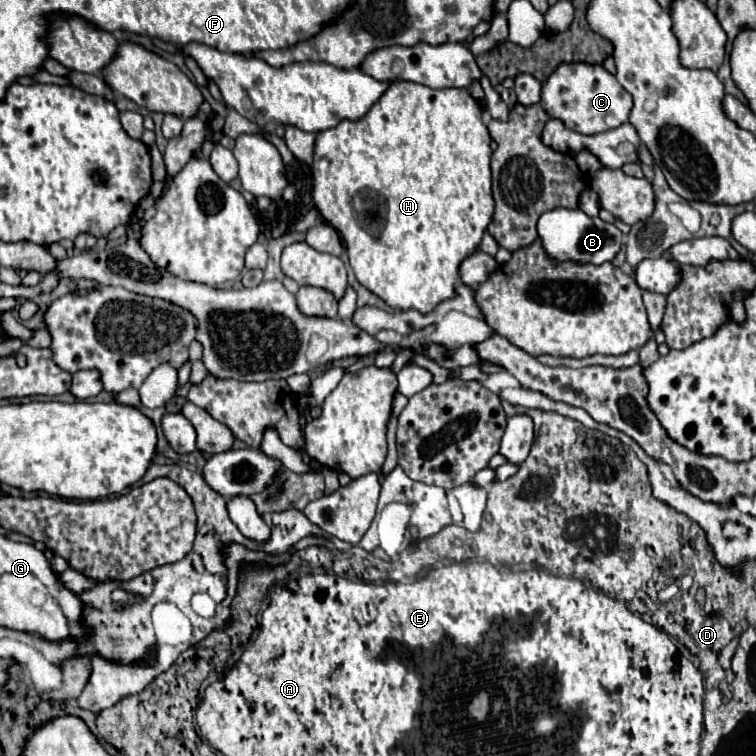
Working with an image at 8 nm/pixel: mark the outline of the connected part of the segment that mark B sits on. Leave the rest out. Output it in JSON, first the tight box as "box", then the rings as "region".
{"box":[537,207,623,265],"region":[[[559,207],[559,209],[547,211],[541,215],[537,223],[537,231],[539,231],[539,237],[543,239],[545,251],[557,261],[573,259],[579,263],[601,265],[605,261],[611,261],[623,243],[623,233],[615,225],[601,221],[599,217],[589,217],[581,209]]]}

